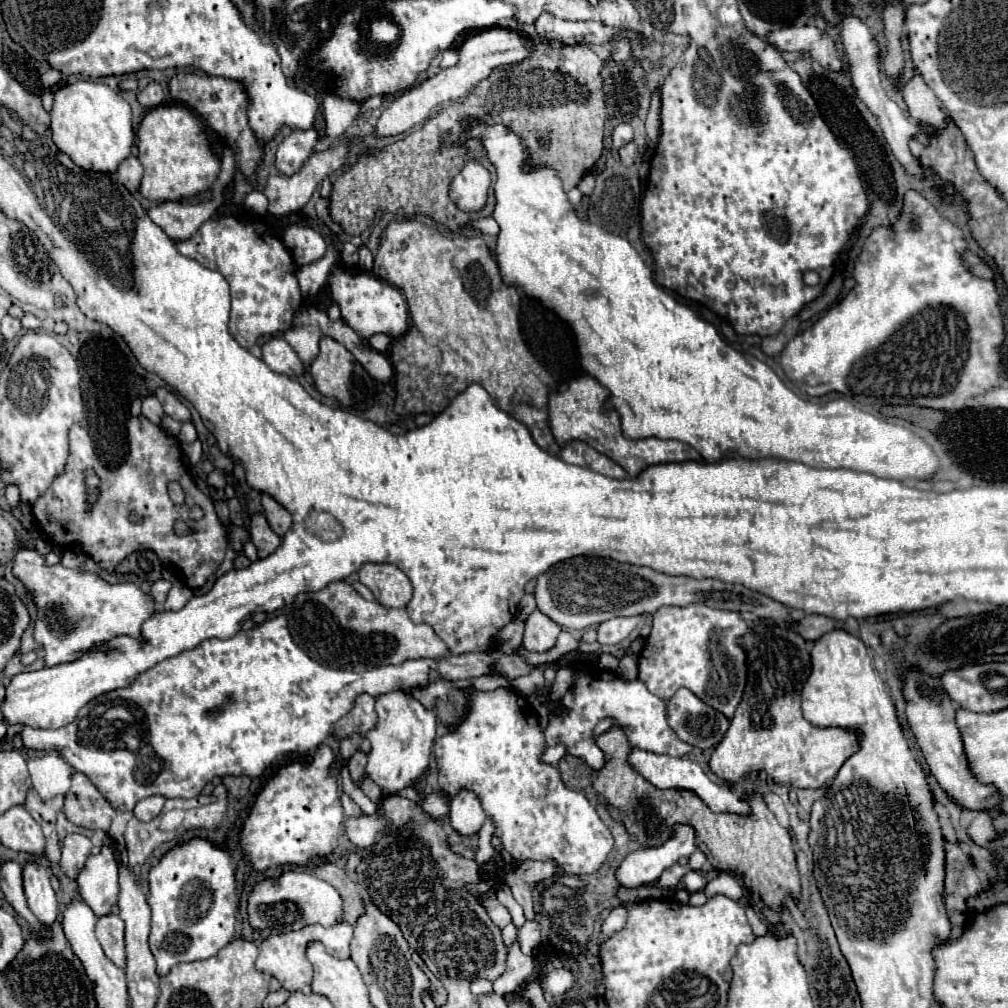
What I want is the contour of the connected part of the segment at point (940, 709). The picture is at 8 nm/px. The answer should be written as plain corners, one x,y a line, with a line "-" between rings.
908,669
906,683
904,683
904,697
906,697
906,717
910,729
926,757
930,773
938,779
940,787
946,795
966,809
988,811
994,813
1000,807
1000,793
994,785
980,783
976,775
970,771
968,759
964,757
964,743
960,737
960,729
956,725
956,705
942,689
940,679
934,679
918,669

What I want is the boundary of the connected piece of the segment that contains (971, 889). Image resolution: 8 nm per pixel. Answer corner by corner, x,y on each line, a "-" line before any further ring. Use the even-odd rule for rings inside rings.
946,843
946,889
944,889
944,895
946,895
946,909
948,909
948,917
954,923
962,923
962,929
964,929
964,919
966,919
966,901
974,895
978,895
982,889
980,889
980,877
974,869
974,865
970,863
968,855
960,849
960,845
956,843

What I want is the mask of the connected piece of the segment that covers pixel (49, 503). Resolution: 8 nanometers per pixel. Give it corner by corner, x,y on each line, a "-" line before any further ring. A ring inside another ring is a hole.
138,415
128,421
126,439
126,453
118,453
118,467
108,469
96,457
86,429
78,423
72,425
70,455
64,473
54,477
48,491
34,503
34,517
54,543
78,543
84,553
88,553
102,569
114,571
114,567
130,553
138,549
152,549
162,563
176,567
184,575
188,587
202,587
220,567
228,547
226,531
214,511
212,499
206,497
184,471
180,461
180,447
174,435
168,435
164,429
150,423
144,415
-
86,469
92,469
100,479
100,495
94,503
88,503
88,489
84,483
-
168,481
184,483
186,501
182,505
174,505
170,501
166,491
-
192,505
200,505
204,509
202,521
188,519
188,509
-
128,513
140,513
144,521
140,521
140,525
132,525
132,521
128,521
-
176,519
184,519
190,525
192,533
182,537
176,535

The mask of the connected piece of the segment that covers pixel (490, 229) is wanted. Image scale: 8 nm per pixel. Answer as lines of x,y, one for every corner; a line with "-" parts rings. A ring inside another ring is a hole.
488,217
488,219
478,219
478,221
472,223
472,227
478,229
480,233
486,233
486,235
492,235
492,237
496,237
496,235
500,233
500,227
496,225
496,221
494,221
492,217

